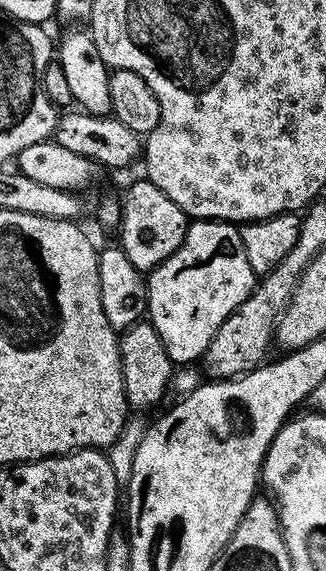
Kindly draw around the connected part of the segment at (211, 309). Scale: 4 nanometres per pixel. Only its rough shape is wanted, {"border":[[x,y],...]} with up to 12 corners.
{"border":[[191,220],[146,277],[176,366],[202,358],[257,283],[239,228]]}

